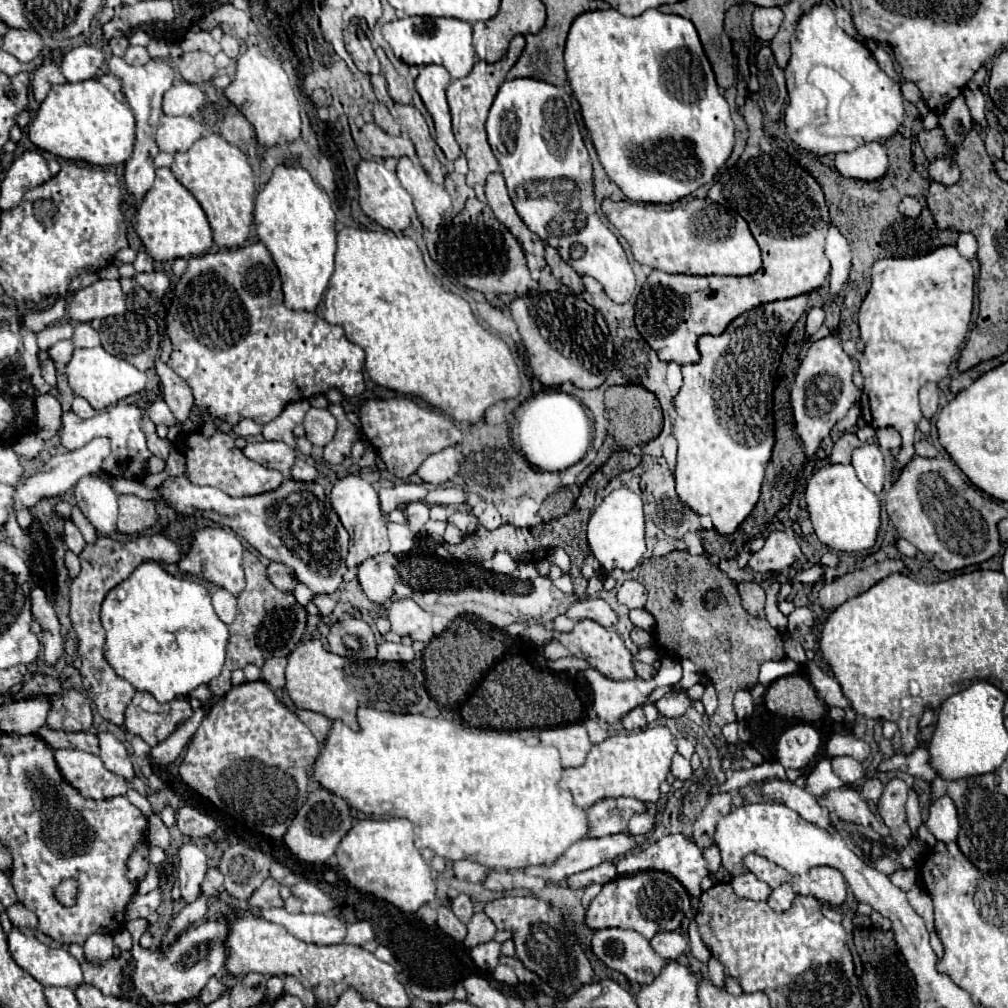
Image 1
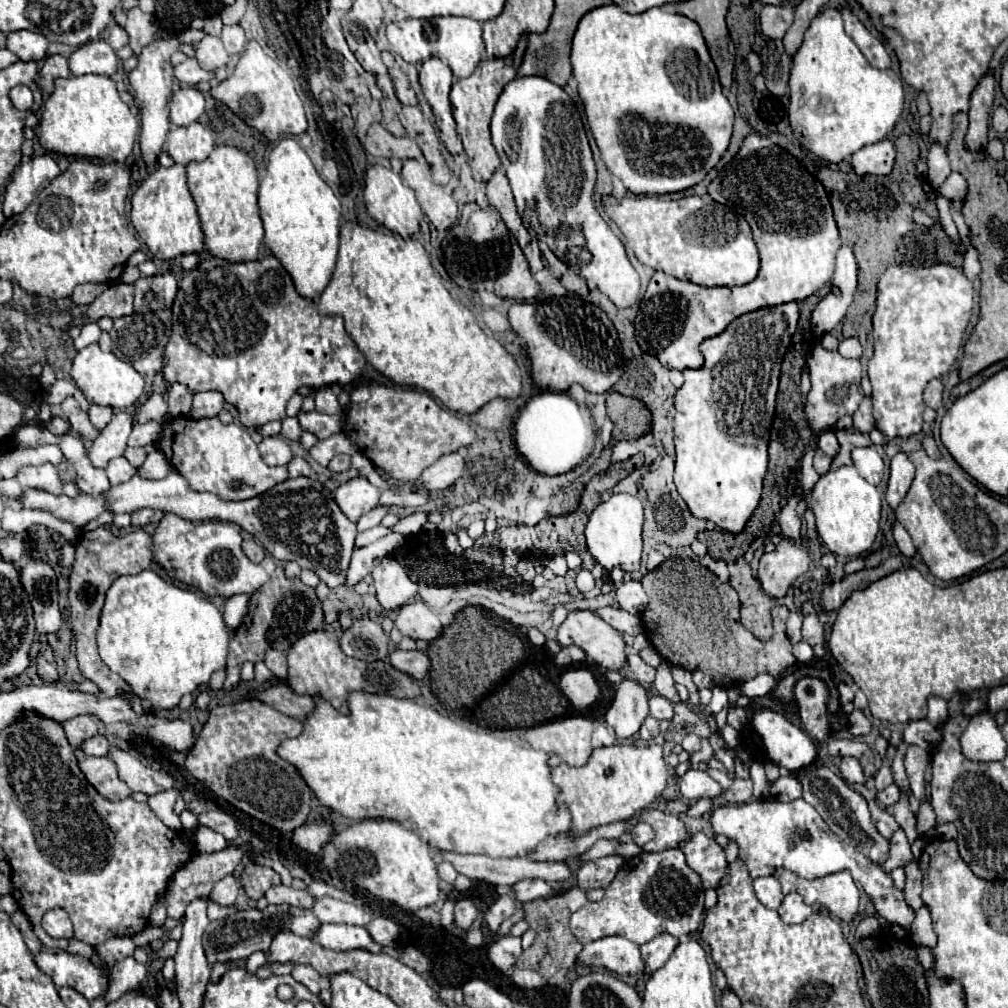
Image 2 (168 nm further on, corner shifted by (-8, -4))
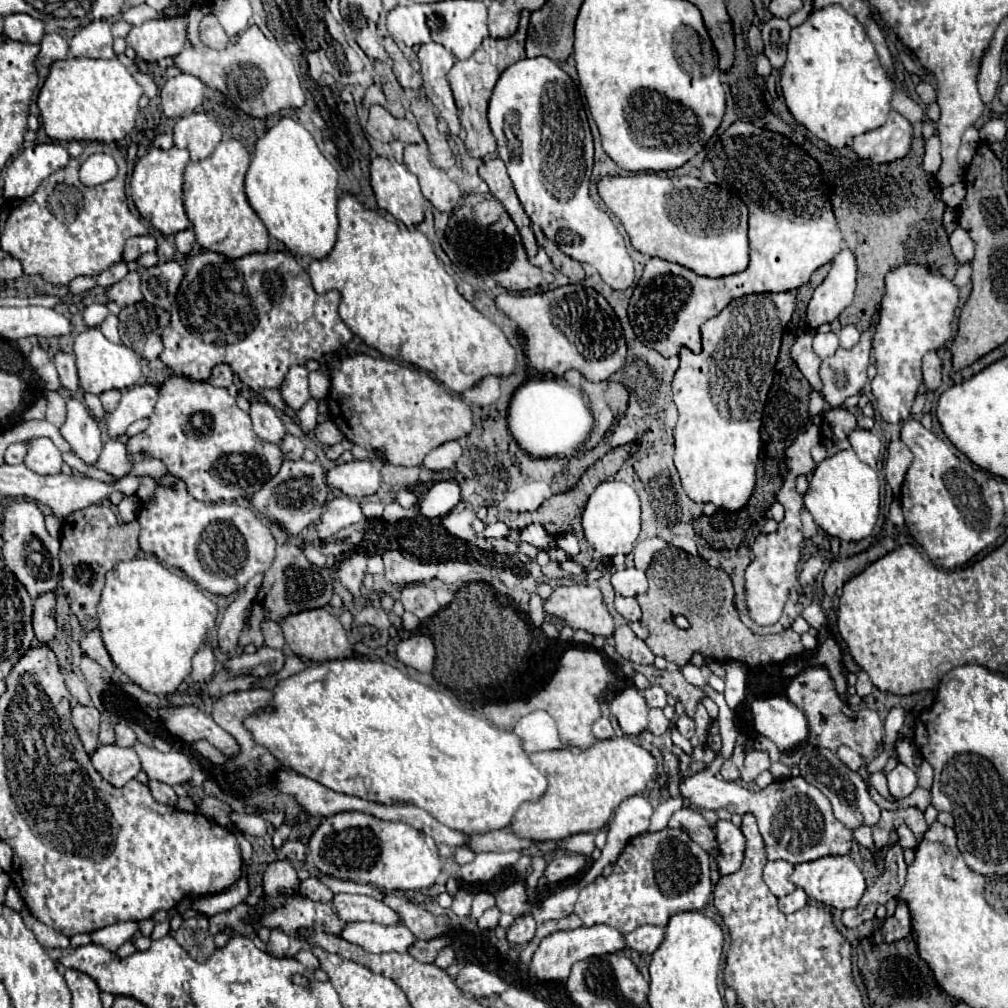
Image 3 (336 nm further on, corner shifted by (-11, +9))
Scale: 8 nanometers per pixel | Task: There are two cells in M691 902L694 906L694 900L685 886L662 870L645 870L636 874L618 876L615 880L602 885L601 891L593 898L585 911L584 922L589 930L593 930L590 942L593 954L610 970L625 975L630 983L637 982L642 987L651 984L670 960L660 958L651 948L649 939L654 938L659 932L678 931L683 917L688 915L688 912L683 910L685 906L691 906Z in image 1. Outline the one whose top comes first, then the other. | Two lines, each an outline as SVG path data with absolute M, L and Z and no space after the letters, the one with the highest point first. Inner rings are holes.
M645 870L636 874L618 876L615 880L602 885L599 894L593 898L585 911L584 922L589 930L604 930L605 928L622 928L635 930L644 938L654 938L655 934L664 931L678 931L683 917L688 915L685 906L694 906L694 900L685 886L671 874L662 870Z
M605 928L604 930L593 931L590 942L593 954L607 966L610 970L617 971L625 975L630 983L637 982L641 986L651 984L659 971L668 964L670 960L660 958L660 956L651 948L648 938L644 938L635 930L622 928Z

